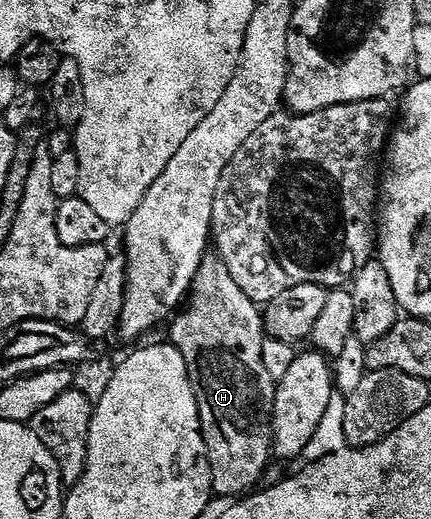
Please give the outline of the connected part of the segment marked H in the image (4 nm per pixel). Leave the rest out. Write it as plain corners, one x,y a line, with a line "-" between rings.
209,252
204,255
198,268
186,305
171,319
170,325
171,345
176,346
178,352
182,352
186,360
188,379
196,393
200,427
212,465
213,495
239,499
261,485
260,477
263,476
268,461
273,461
274,458
272,417
278,382
266,372
262,362
262,344
266,331
261,307
252,302
250,296
246,296
246,292
238,288
238,284
234,284
234,276
230,276
230,268
226,268
219,254

